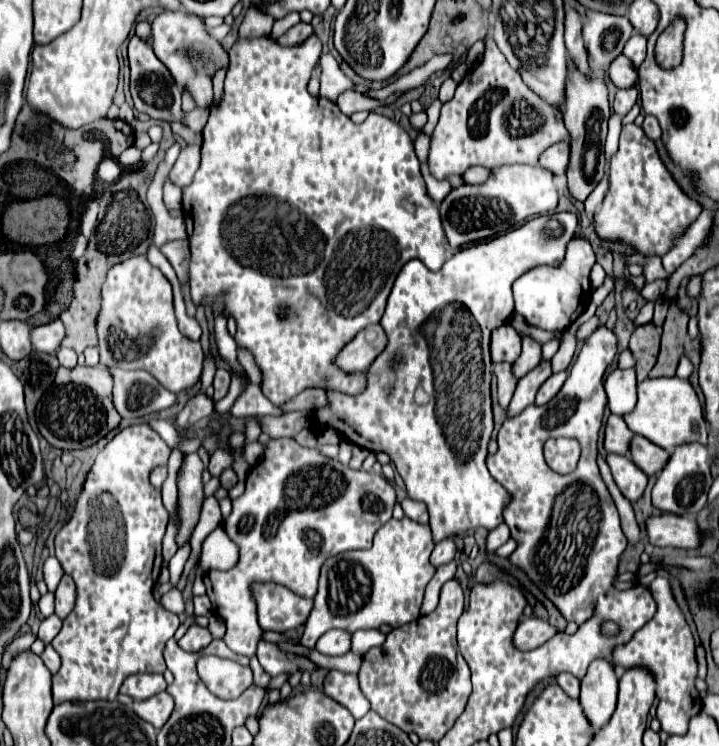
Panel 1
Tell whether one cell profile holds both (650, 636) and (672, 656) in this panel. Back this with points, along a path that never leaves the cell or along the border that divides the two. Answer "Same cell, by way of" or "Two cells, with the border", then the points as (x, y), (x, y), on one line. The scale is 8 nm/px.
Same cell, by way of (664, 650)

